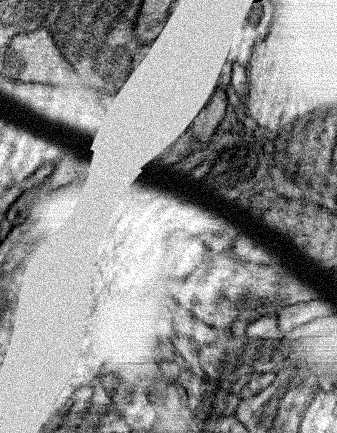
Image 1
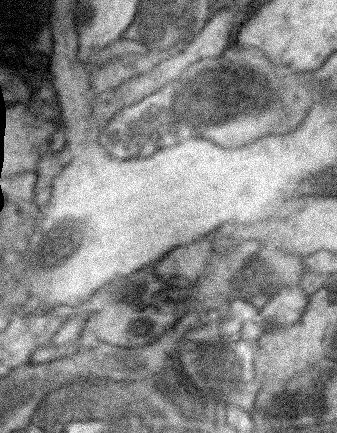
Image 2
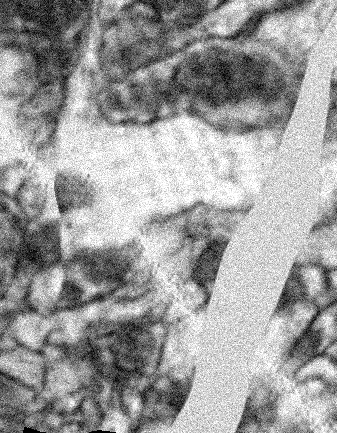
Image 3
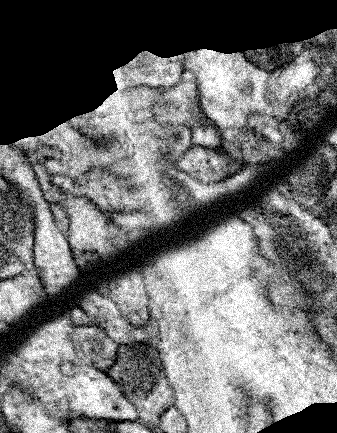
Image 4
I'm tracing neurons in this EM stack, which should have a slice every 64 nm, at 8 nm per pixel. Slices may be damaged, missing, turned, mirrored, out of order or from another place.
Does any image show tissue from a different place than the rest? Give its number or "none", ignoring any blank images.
none

